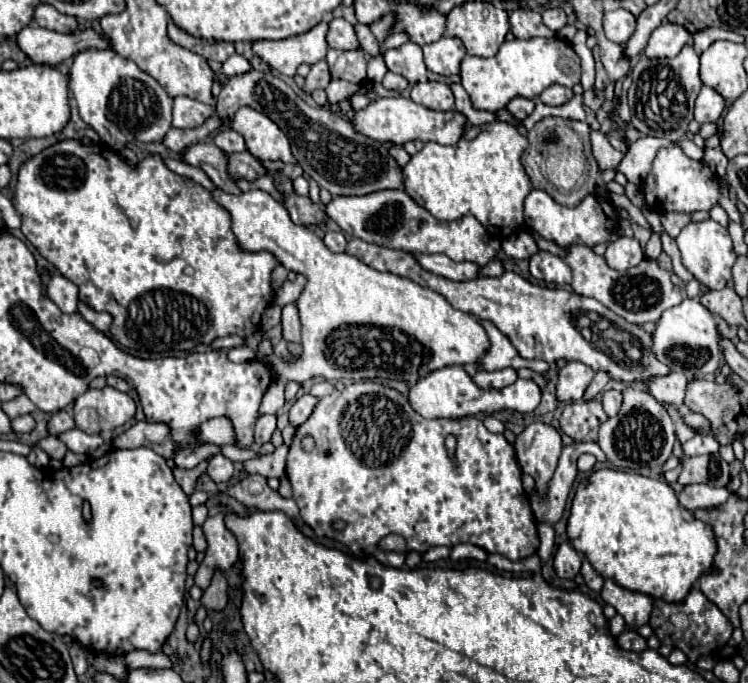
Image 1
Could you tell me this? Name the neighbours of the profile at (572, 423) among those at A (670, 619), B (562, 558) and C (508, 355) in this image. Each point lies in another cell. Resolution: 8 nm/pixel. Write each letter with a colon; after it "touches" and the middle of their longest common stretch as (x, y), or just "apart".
A: apart
B: apart
C: apart

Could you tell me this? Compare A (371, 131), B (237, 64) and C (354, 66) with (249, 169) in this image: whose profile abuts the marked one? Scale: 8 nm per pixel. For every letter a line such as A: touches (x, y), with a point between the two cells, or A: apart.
A: apart
B: apart
C: apart

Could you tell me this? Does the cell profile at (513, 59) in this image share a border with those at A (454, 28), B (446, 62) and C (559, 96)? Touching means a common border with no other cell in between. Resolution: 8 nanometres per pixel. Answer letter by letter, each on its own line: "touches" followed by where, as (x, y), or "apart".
A: touches (487, 56)
B: touches (460, 63)
C: touches (553, 84)

